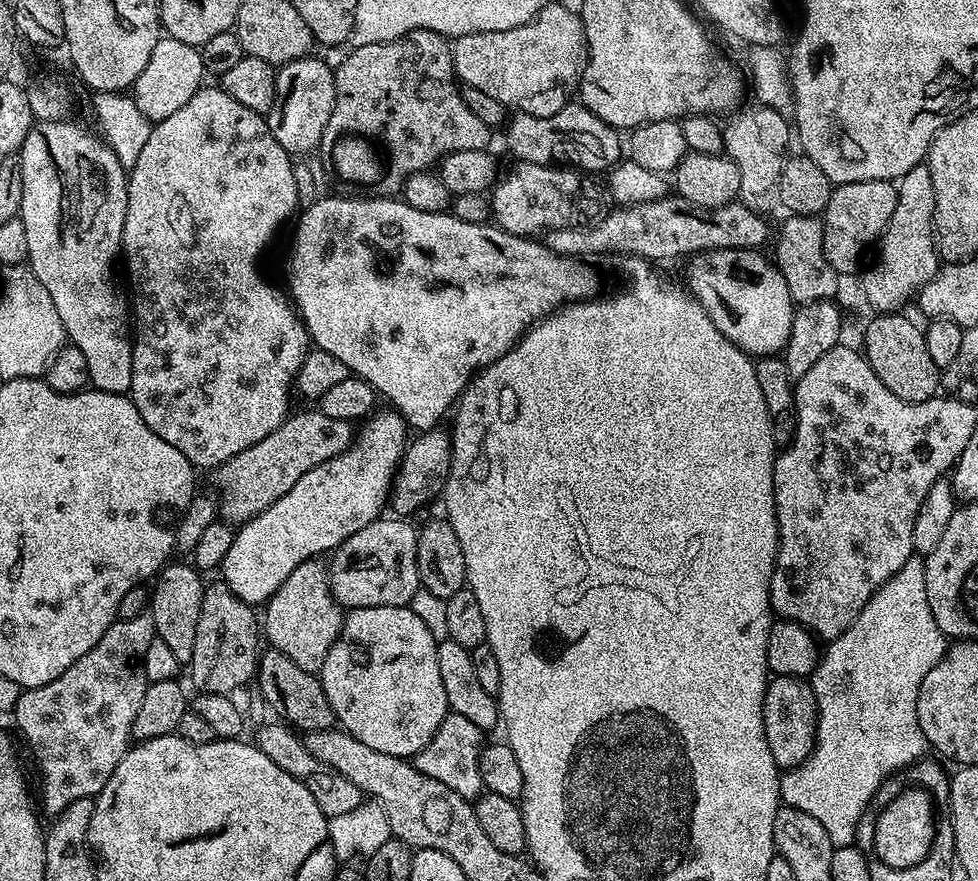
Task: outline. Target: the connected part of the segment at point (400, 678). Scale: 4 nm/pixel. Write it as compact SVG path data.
M374 606L373 608L351 609L345 615L340 637L336 639L334 646L330 646L330 654L326 654L326 662L322 662L318 673L322 682L322 690L326 690L326 698L330 698L330 706L336 716L336 724L343 731L358 738L358 742L362 742L365 746L370 746L370 750L379 750L381 754L394 754L405 758L415 758L424 749L426 742L430 742L430 738L434 738L438 726L442 726L442 722L448 717L450 711L446 690L442 687L442 673L438 670L438 650L436 649L438 636L435 636L428 629L427 622L414 609L415 607L412 606L406 608L402 606Z

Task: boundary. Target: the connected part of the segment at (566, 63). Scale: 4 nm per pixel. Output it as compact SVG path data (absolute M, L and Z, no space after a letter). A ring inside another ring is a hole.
M549 2L530 22L514 26L514 30L455 37L452 49L452 65L456 68L457 77L464 84L474 86L474 90L482 90L482 94L490 94L490 98L498 98L505 109L525 112L531 116L558 114L558 110L569 103L568 91L571 88L573 91L585 59L584 24L580 20L579 11L575 7L567 8L566 5L556 2Z

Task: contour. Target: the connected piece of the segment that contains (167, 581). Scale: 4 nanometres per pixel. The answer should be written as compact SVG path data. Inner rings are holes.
M169 562L156 573L150 588L150 611L156 627L156 639L166 642L182 666L188 665L194 654L194 634L198 630L198 613L202 611L202 594L206 587L203 578L191 563Z

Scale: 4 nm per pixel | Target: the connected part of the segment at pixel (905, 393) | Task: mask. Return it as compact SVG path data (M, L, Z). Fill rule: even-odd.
M876 314L864 328L862 355L868 365L882 378L882 386L890 394L898 394L902 402L926 402L937 395L942 384L941 369L934 366L926 347L924 328L907 320L904 314Z

